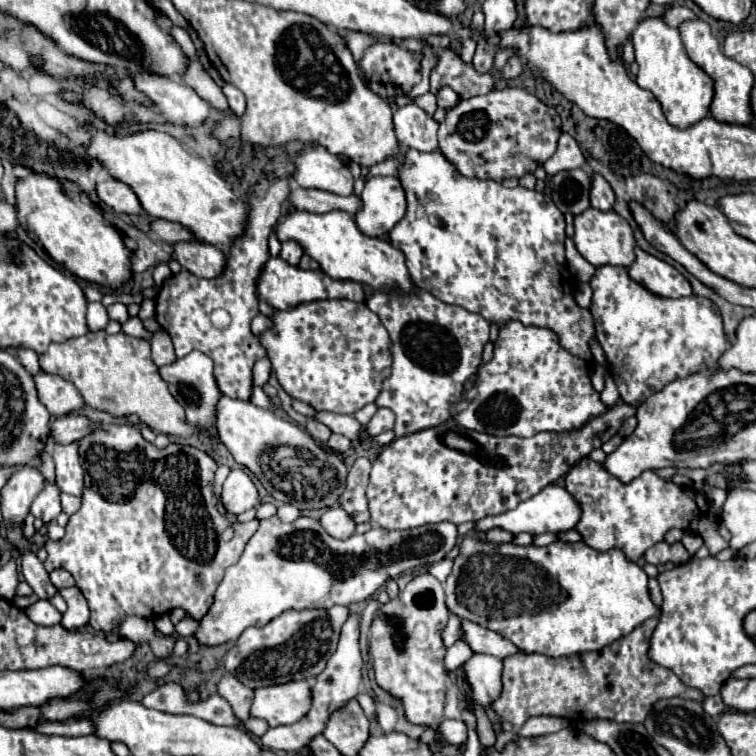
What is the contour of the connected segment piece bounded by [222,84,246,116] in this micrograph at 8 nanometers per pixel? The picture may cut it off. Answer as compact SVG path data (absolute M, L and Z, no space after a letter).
M224 84L222 86L222 92L224 92L224 96L228 98L228 104L230 104L230 108L240 116L242 112L244 112L244 108L246 108L246 100L244 100L244 94L238 90L238 88L234 88L232 84Z

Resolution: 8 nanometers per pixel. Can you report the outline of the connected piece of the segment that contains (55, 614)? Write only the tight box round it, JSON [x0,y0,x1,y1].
[24,600,62,626]

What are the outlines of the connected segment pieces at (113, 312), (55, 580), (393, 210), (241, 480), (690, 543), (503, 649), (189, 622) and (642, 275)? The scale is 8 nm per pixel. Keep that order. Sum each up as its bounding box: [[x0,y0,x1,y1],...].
[[108,304,130,324],[50,568,74,590],[356,176,406,236],[222,468,258,514],[682,532,704,554],[462,620,520,660],[176,616,200,636],[628,248,692,298]]

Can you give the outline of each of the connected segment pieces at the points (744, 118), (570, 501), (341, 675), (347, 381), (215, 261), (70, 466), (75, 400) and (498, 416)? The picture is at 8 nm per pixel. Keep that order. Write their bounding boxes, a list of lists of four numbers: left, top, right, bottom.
[[678,18,754,124],[474,484,580,534],[262,614,362,752],[262,300,392,414],[174,242,226,278],[50,442,85,496],[34,370,84,416],[454,322,608,436]]

